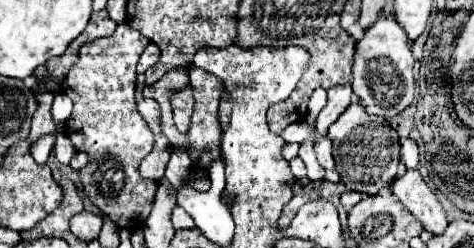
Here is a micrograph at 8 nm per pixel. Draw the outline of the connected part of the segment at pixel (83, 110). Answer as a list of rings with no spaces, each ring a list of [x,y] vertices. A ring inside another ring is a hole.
[[[117,25],[111,37],[95,39],[81,47],[79,61],[73,65],[63,81],[63,93],[73,99],[73,115],[65,121],[65,135],[73,141],[77,151],[85,151],[89,163],[79,171],[87,199],[97,205],[119,227],[141,225],[153,205],[157,183],[141,179],[137,167],[153,149],[153,133],[135,109],[137,61],[149,39],[129,25]],[[115,171],[123,171],[123,189],[117,197],[103,197],[103,183],[109,185]]]

